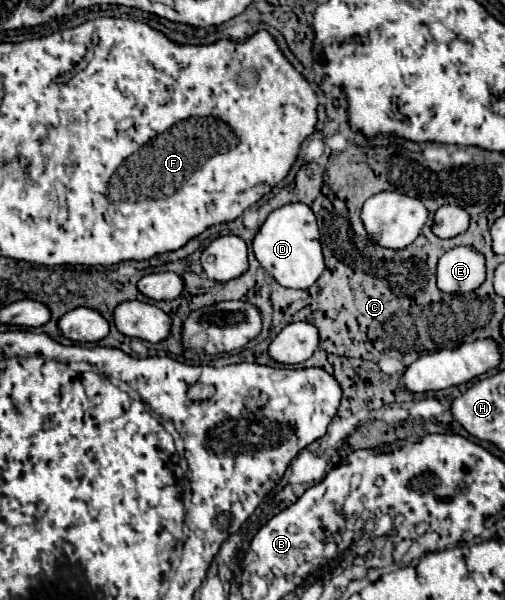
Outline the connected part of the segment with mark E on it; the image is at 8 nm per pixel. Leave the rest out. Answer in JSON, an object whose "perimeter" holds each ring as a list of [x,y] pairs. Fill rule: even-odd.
{"perimeter":[[[457,246],[439,258],[437,286],[443,292],[473,292],[485,280],[485,256],[471,246]]]}

